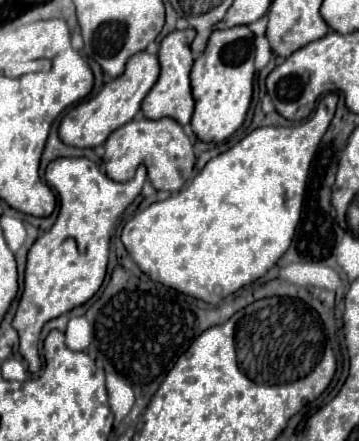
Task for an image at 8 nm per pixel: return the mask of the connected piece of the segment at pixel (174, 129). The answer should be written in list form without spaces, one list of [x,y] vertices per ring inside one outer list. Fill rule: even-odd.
[[[161,118],[161,120],[131,120],[129,124],[117,128],[107,140],[105,140],[105,156],[103,166],[111,180],[115,182],[127,182],[135,176],[135,170],[139,164],[147,166],[147,176],[155,190],[167,190],[175,192],[179,190],[191,176],[195,166],[195,154],[193,146],[183,132],[181,124],[173,118]]]

